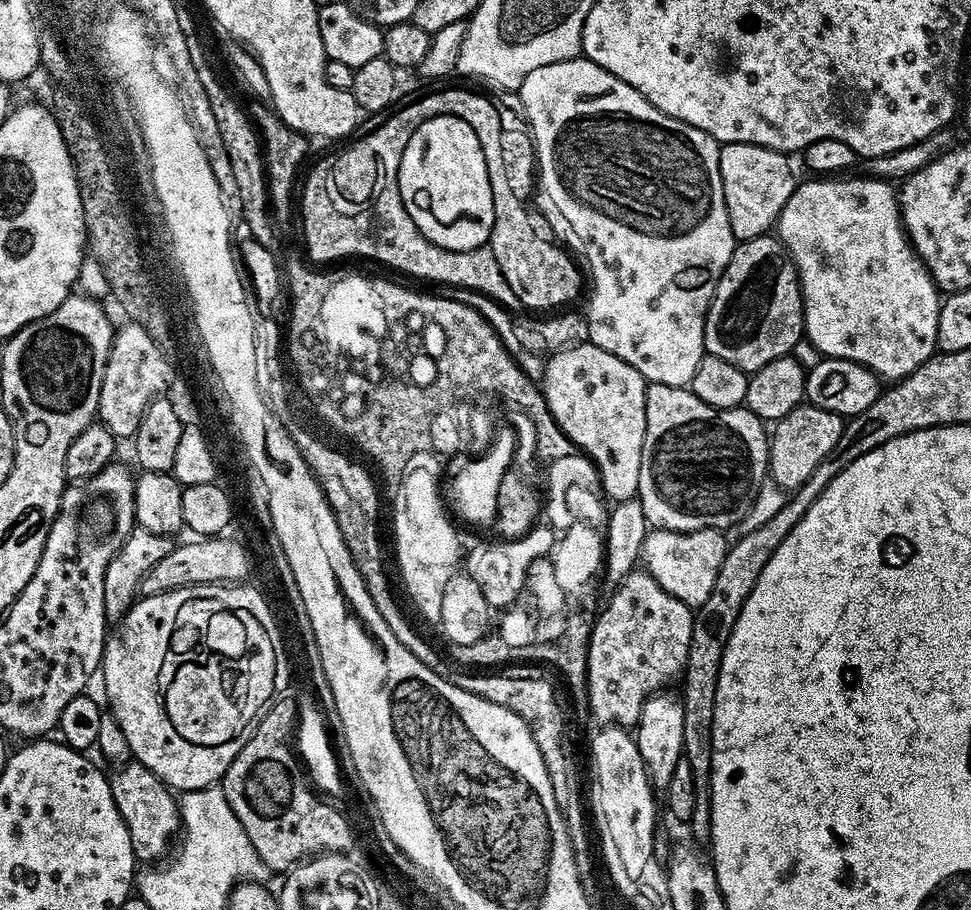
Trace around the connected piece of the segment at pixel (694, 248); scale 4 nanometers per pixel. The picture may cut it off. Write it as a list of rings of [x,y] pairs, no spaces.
[[[587,58],[563,60],[550,66],[538,66],[538,70],[530,70],[518,89],[518,96],[524,103],[528,124],[532,127],[532,140],[536,143],[536,156],[540,159],[540,184],[544,187],[549,202],[568,223],[569,230],[584,243],[584,256],[588,259],[589,270],[592,271],[592,293],[588,296],[588,312],[586,311],[588,340],[602,350],[622,358],[622,362],[634,366],[634,370],[638,370],[638,374],[642,374],[645,381],[675,388],[691,385],[694,370],[698,370],[698,362],[706,354],[704,323],[708,307],[738,243],[730,230],[730,218],[726,214],[722,174],[718,166],[721,145],[702,130],[678,118],[662,114],[662,110],[658,110],[645,96],[638,94],[634,86],[614,78],[614,74],[602,70],[602,66]]]

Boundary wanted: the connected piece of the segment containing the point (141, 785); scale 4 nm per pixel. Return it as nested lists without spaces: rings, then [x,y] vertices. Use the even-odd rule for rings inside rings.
[[[135,760],[117,767],[113,772],[109,775],[111,793],[119,814],[126,822],[131,848],[139,863],[155,863],[167,852],[170,838],[181,829],[179,803],[167,785],[161,783],[148,767]]]

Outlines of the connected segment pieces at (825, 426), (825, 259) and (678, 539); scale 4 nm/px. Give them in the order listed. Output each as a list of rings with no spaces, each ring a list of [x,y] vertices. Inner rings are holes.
[[[802,402],[790,414],[775,421],[768,442],[768,476],[780,488],[795,490],[814,474],[816,467],[834,450],[838,438],[842,438],[845,417],[834,414],[830,410],[822,410],[818,406]]]
[[[856,174],[843,178],[808,178],[812,180],[797,183],[775,231],[800,276],[807,343],[812,343],[821,357],[853,360],[866,365],[885,381],[895,382],[918,370],[937,351],[942,293],[920,255],[912,249],[900,218],[897,189],[887,180],[852,175]]]
[[[665,528],[649,531],[647,538],[644,539],[643,567],[662,586],[662,590],[666,590],[671,596],[695,610],[702,602],[706,602],[706,598],[710,598],[710,590],[714,590],[714,578],[718,578],[718,570],[730,547],[729,541],[724,541],[724,536],[725,533],[719,528],[707,528],[693,532],[675,532]]]

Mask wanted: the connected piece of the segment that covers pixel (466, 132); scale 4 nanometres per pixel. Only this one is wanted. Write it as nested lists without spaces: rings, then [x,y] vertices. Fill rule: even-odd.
[[[454,114],[423,120],[414,134],[410,134],[410,142],[406,142],[398,170],[398,186],[406,214],[414,218],[414,226],[418,226],[420,233],[434,242],[434,246],[465,252],[483,248],[491,241],[494,198],[490,194],[490,178],[486,170],[486,158],[482,154],[482,142],[478,142],[478,134],[470,130],[470,122]]]

